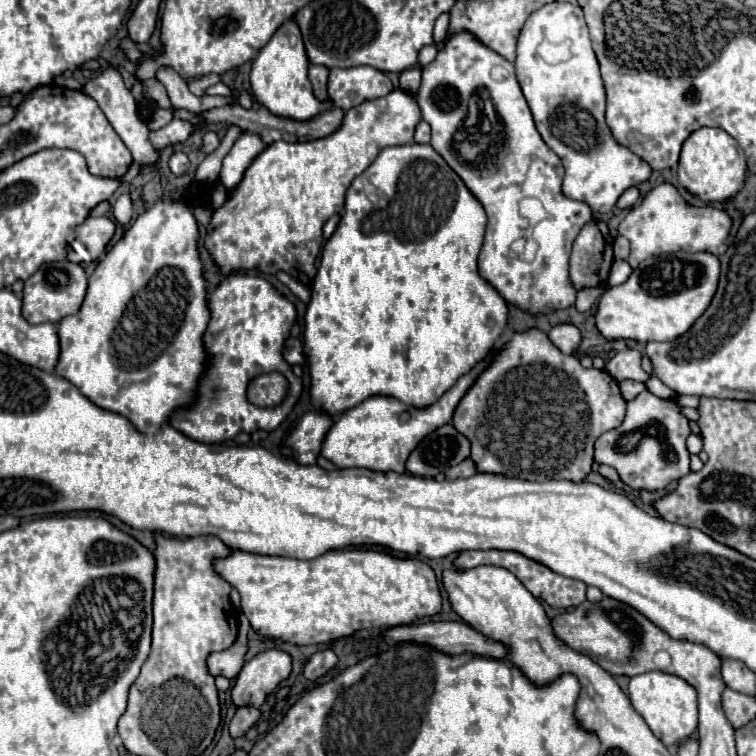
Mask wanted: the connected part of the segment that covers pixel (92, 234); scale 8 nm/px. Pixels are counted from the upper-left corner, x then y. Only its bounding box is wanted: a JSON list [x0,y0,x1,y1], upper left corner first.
[79,216,115,260]

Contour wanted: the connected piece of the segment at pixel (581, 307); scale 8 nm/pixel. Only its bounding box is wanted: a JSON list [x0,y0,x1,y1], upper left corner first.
[575,286,603,313]

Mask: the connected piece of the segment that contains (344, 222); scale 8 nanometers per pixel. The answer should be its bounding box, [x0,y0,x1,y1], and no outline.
[303,144,507,416]

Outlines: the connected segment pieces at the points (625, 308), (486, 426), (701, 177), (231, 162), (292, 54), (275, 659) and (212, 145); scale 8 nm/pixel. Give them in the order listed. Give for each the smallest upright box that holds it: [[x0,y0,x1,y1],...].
[[595,252,719,344],[453,328,625,482],[677,128,745,202],[217,132,265,192],[251,18,333,120],[231,650,291,708],[201,131,220,154]]

